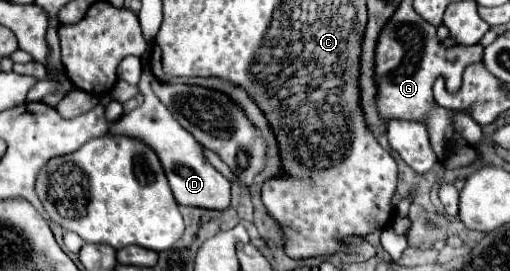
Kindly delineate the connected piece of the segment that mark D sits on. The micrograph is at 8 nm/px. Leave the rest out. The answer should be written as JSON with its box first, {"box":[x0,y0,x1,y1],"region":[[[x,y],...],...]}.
{"box":[110,83,230,209],"region":[[[146,83],[146,99],[134,111],[122,115],[118,121],[110,123],[112,135],[124,135],[138,139],[144,145],[152,147],[158,155],[170,189],[180,205],[194,205],[206,209],[226,209],[230,205],[230,181],[210,165],[204,157],[204,147],[170,115],[170,111],[156,99],[152,89]]]}

